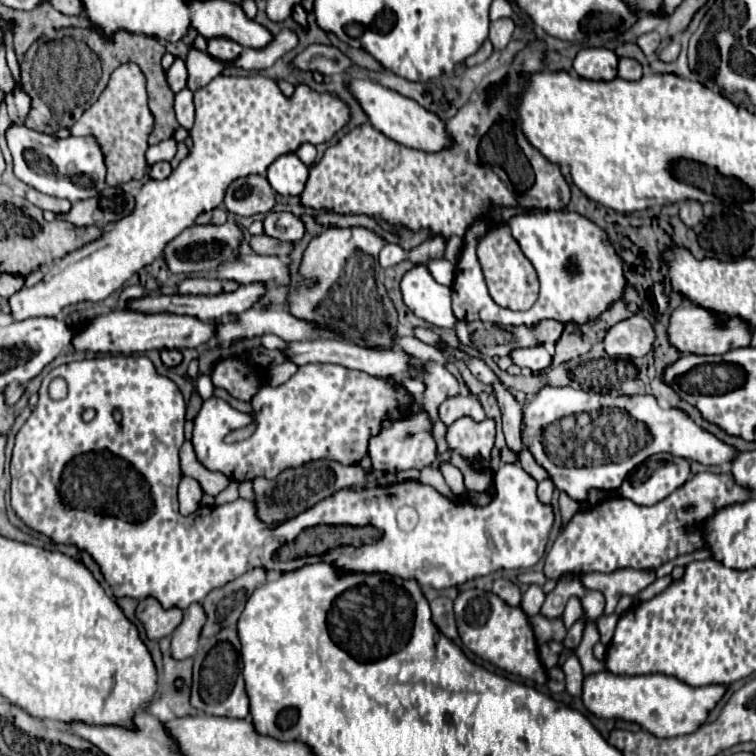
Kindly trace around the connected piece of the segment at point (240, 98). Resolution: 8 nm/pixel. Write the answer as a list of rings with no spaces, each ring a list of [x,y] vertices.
[[[251,75],[251,77],[215,77],[209,85],[195,91],[195,125],[191,129],[193,147],[189,155],[179,163],[173,173],[163,179],[149,179],[137,199],[137,207],[129,219],[121,219],[115,223],[113,231],[105,231],[101,239],[65,255],[61,261],[57,261],[43,281],[39,281],[35,287],[23,287],[15,295],[9,297],[9,313],[23,321],[29,317],[55,317],[59,311],[67,305],[75,305],[79,301],[101,301],[109,297],[115,289],[119,289],[133,273],[137,273],[141,267],[149,265],[153,259],[157,259],[169,241],[173,241],[181,231],[191,227],[195,223],[195,217],[203,211],[211,211],[223,203],[223,195],[227,185],[237,177],[247,175],[265,175],[267,167],[281,155],[297,151],[303,143],[319,145],[329,143],[337,131],[341,131],[351,121],[351,109],[349,105],[339,99],[339,95],[331,93],[319,93],[313,91],[309,85],[299,83],[291,97],[285,97],[277,83],[265,75]]]

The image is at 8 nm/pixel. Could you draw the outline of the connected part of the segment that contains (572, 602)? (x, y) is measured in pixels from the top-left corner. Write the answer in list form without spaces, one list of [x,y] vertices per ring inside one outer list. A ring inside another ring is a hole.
[[[571,597],[569,599],[569,603],[567,603],[567,607],[565,607],[565,611],[563,611],[563,623],[565,623],[565,627],[569,629],[577,619],[581,619],[581,615],[583,615],[583,611],[581,611],[581,603],[579,603],[579,599],[577,597]]]

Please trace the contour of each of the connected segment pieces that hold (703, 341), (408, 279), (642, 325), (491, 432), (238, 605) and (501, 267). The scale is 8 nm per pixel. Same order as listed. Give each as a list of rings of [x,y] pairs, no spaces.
[[[685,301],[671,313],[671,325],[667,329],[671,343],[681,353],[695,353],[695,355],[721,355],[725,351],[731,351],[735,347],[747,347],[751,343],[753,329],[747,321],[741,317],[723,317],[717,315],[711,309],[705,309],[701,305],[695,305],[691,301]]]
[[[415,265],[401,279],[405,305],[421,319],[435,327],[453,329],[457,317],[451,309],[451,289],[437,283],[425,265]]]
[[[633,315],[615,327],[609,329],[605,335],[605,351],[611,357],[627,357],[637,359],[645,357],[655,343],[655,331],[649,319],[643,315]]]
[[[457,419],[453,427],[447,427],[449,447],[469,461],[473,459],[489,459],[495,437],[495,425],[491,419],[481,423],[473,423],[473,419]]]
[[[255,567],[239,575],[237,579],[229,581],[227,585],[213,589],[203,601],[203,607],[207,611],[207,623],[201,635],[203,637],[215,635],[221,627],[235,625],[251,593],[265,581],[267,581],[267,569]]]
[[[507,227],[493,229],[489,235],[485,235],[481,239],[481,243],[477,245],[477,257],[481,263],[489,293],[497,305],[513,309],[513,311],[525,311],[525,309],[533,307],[533,303],[539,297],[537,273],[535,273],[533,265],[529,263],[529,259],[521,253],[515,239],[509,235]]]

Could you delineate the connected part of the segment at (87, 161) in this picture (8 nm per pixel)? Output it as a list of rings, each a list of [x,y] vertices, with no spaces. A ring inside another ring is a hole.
[[[13,125],[7,131],[7,143],[13,155],[15,177],[45,195],[69,199],[71,203],[75,203],[99,195],[105,189],[105,153],[95,137],[57,139],[53,135],[39,133],[29,127]]]

